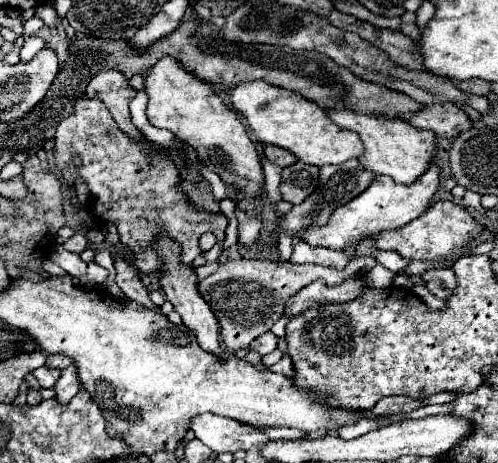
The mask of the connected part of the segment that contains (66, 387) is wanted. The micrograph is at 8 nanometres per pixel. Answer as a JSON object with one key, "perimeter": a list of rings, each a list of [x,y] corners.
{"perimeter":[[[72,363],[70,367],[66,367],[66,369],[62,371],[60,379],[58,379],[56,385],[54,385],[56,399],[66,405],[66,403],[70,403],[70,399],[76,395],[76,391],[78,391],[80,387],[82,387],[82,385],[78,383],[78,373],[76,373],[76,367],[74,367],[74,363]]]}

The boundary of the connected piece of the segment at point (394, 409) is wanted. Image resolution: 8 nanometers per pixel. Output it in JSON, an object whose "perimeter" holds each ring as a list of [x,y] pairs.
{"perimeter":[[[390,395],[390,397],[384,397],[382,401],[378,401],[374,407],[372,407],[372,411],[376,411],[376,413],[410,413],[410,411],[414,411],[414,409],[418,409],[418,407],[422,407],[422,399],[412,399],[412,397],[406,397],[406,395],[402,395],[402,397],[396,397],[396,395]]]}

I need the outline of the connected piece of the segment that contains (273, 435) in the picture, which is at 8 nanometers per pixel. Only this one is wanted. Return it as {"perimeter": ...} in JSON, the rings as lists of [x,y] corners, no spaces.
{"perimeter":[[[270,427],[270,429],[262,429],[270,439],[274,439],[274,441],[278,441],[278,439],[300,439],[300,435],[302,435],[302,431],[298,431],[298,429],[286,429],[286,427]]]}

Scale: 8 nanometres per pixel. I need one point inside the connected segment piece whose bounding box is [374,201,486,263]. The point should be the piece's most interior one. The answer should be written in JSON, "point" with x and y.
{"point":[445,227]}

